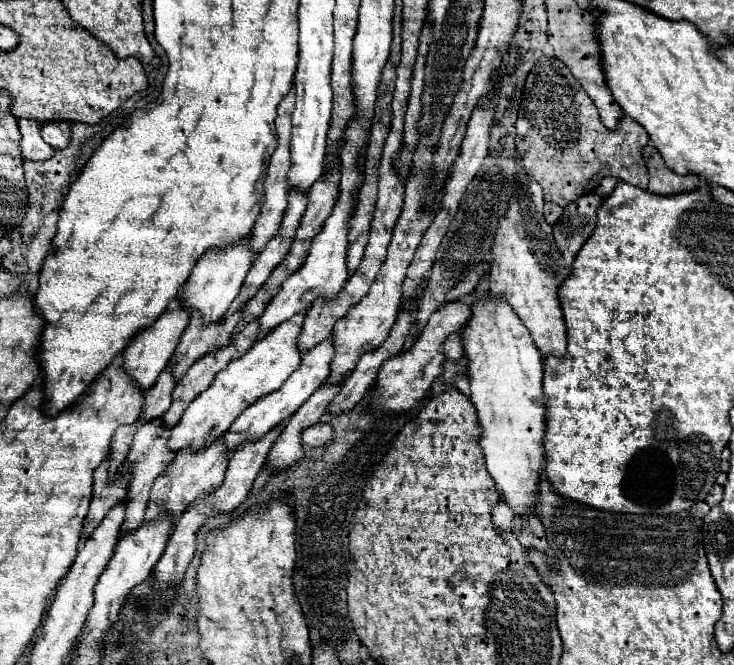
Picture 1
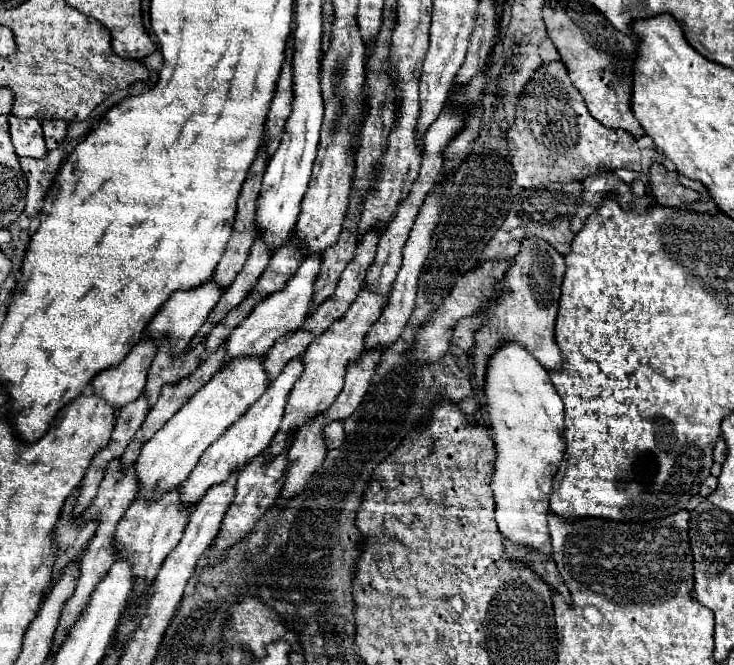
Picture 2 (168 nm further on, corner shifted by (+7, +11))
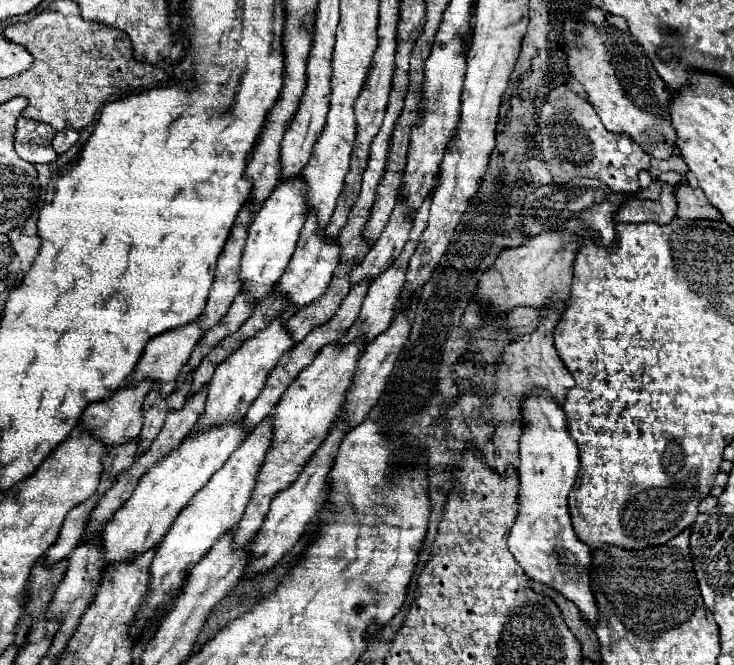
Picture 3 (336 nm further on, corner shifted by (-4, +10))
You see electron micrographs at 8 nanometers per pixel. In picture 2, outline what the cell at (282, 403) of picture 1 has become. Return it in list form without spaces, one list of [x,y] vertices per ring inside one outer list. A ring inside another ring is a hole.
[[[297,356],[293,358],[285,368],[283,372],[277,376],[277,380],[273,380],[269,384],[269,388],[265,390],[265,394],[249,406],[249,410],[231,426],[227,428],[221,438],[217,438],[217,442],[213,442],[205,454],[201,456],[201,460],[197,462],[197,466],[193,468],[193,472],[189,474],[189,478],[185,480],[183,484],[183,490],[181,490],[181,500],[187,504],[187,506],[193,506],[201,500],[201,496],[205,494],[205,490],[209,490],[209,486],[213,484],[219,484],[223,480],[227,480],[229,472],[235,470],[235,468],[243,468],[251,458],[255,458],[261,450],[265,450],[269,446],[269,442],[273,440],[273,436],[277,434],[279,430],[279,424],[283,420],[283,414],[285,414],[285,406],[287,406],[287,400],[289,400],[289,390],[293,388],[293,384],[301,378],[301,372],[305,368],[305,364],[301,364],[303,358]]]

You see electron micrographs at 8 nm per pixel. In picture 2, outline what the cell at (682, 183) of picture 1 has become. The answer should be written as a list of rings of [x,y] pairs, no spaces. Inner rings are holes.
[[[653,162],[649,168],[649,192],[661,204],[681,204],[695,202],[699,194],[679,182],[677,172],[669,172],[661,162]]]

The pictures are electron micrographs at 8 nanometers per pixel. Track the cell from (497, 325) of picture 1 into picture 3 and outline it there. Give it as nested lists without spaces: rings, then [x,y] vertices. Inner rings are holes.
[[[536,389],[524,401],[522,413],[526,427],[520,437],[520,513],[510,529],[508,549],[530,579],[562,593],[578,607],[582,619],[590,623],[590,627],[596,627],[598,605],[592,595],[588,571],[592,565],[592,549],[574,533],[568,511],[568,493],[580,469],[576,443],[568,437],[562,405],[556,405],[548,393]]]

